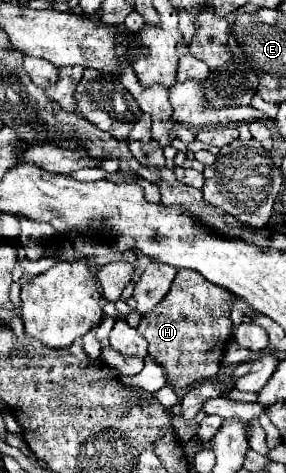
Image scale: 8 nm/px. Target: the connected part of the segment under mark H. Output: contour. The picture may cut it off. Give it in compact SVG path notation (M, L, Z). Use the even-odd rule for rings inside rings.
M179 269L169 293L159 305L141 317L137 331L149 345L149 355L159 363L167 375L169 385L175 389L193 387L217 375L221 355L229 341L233 321L229 317L229 305L233 295L227 289L209 285L199 273L191 269Z

